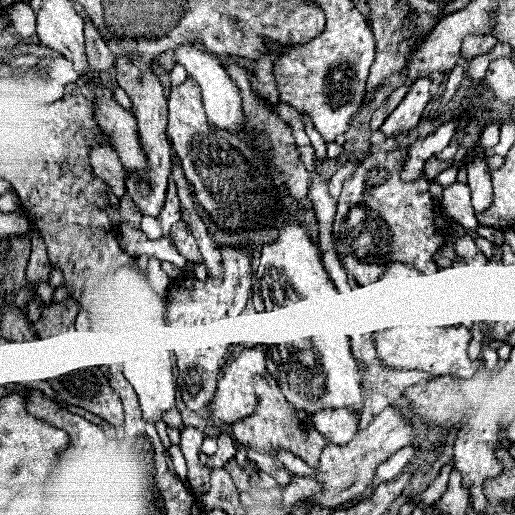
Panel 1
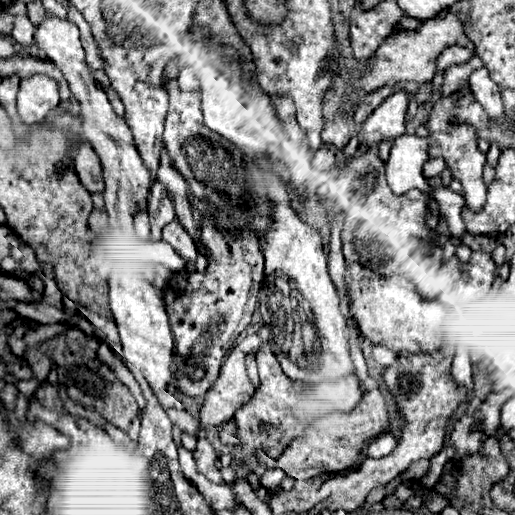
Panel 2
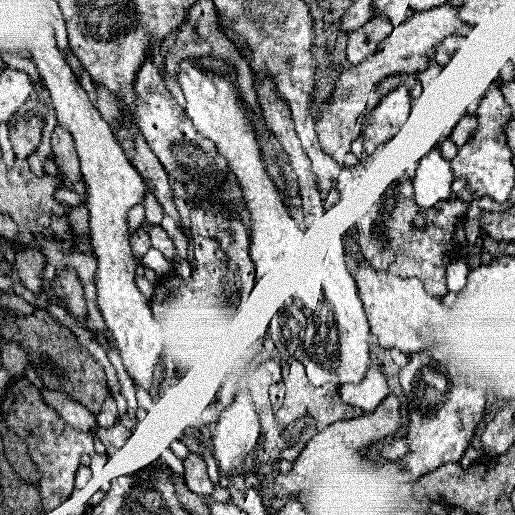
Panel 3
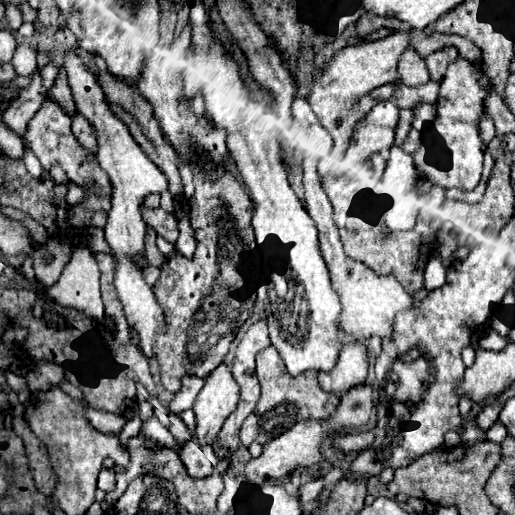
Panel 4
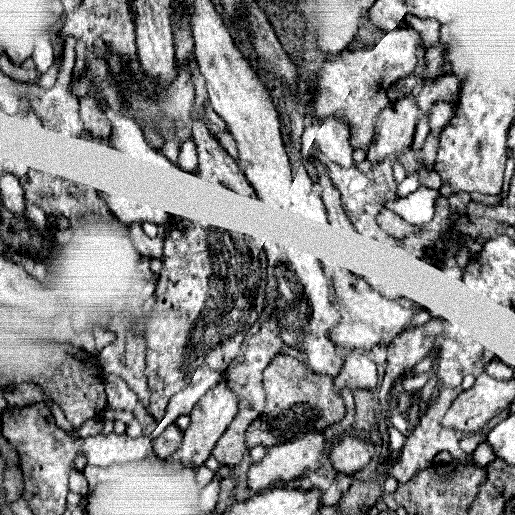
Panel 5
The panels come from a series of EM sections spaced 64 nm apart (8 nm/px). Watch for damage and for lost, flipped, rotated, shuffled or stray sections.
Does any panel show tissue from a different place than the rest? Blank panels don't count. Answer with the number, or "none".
none

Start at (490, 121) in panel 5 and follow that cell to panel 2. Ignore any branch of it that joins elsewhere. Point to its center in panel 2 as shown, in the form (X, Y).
(460, 149)

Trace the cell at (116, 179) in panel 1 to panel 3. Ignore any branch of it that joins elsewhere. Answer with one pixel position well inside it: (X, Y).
(64, 156)

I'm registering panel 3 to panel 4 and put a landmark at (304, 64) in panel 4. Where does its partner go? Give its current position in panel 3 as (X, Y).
(302, 80)

